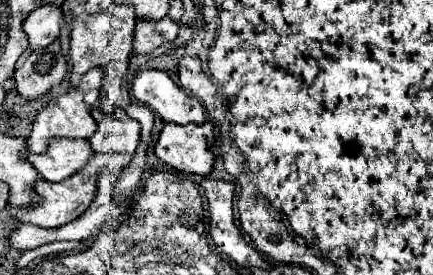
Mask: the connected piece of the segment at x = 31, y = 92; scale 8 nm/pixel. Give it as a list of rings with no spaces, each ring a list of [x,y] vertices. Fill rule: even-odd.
[[[54,41],[48,49],[26,55],[22,65],[16,67],[16,91],[24,101],[32,101],[46,95],[52,87],[60,85],[66,71],[68,65],[60,51],[60,43]]]

